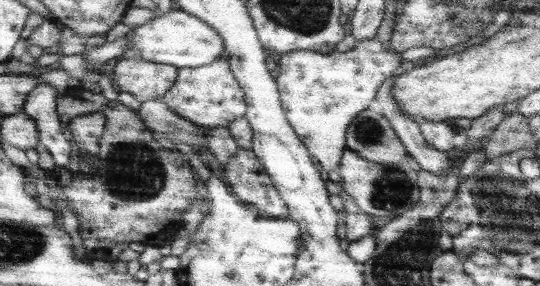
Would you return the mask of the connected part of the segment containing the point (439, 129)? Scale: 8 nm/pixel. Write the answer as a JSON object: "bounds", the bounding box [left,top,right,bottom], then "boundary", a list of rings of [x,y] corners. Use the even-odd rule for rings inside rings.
{"bounds":[418,118,470,152],"boundary":[[[462,118],[439,122],[423,121],[418,128],[425,142],[433,146],[433,149],[451,152],[465,145],[470,120]]]}

